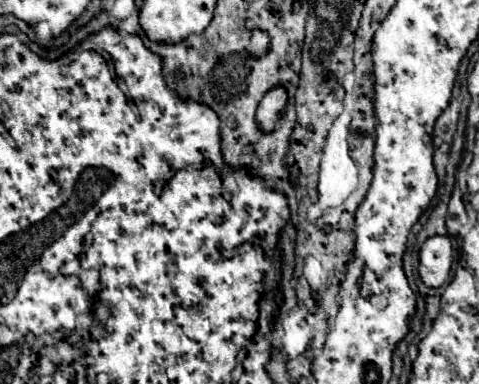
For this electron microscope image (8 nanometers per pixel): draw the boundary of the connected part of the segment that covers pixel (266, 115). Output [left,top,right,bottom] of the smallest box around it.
[257,87,287,131]

